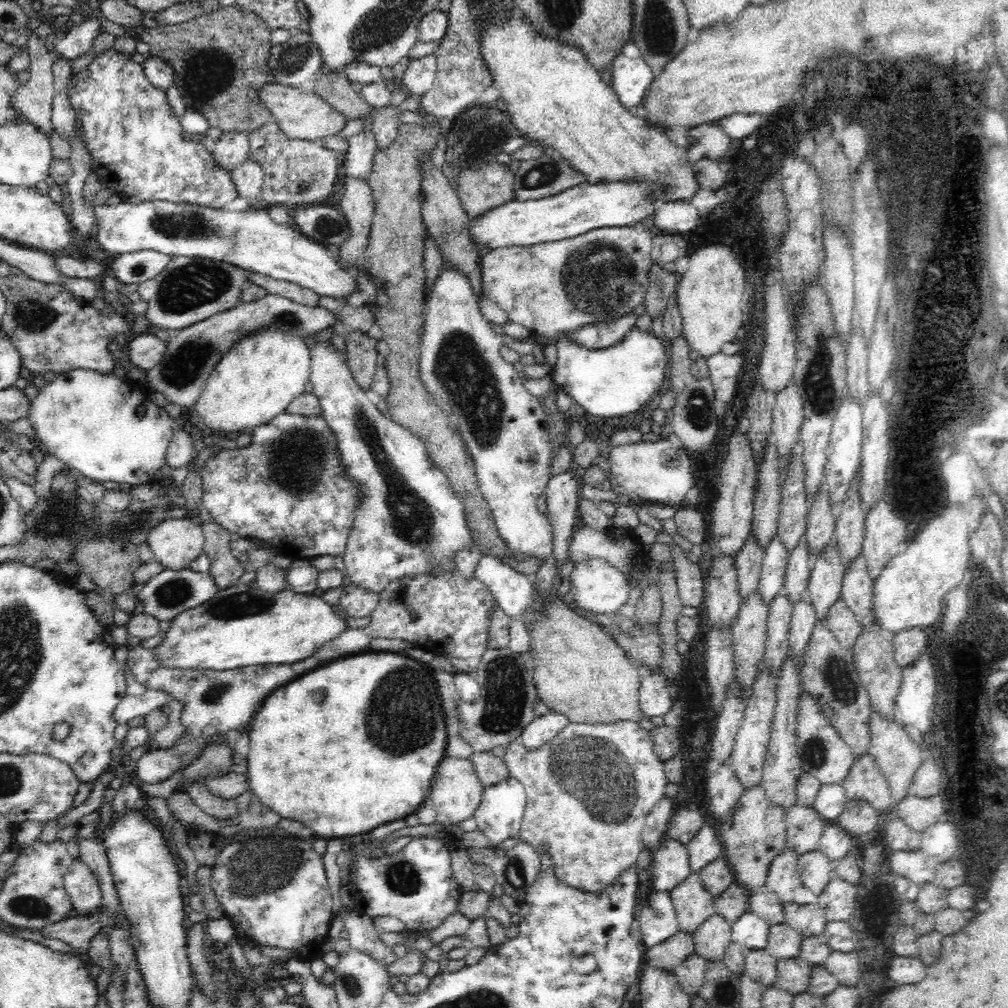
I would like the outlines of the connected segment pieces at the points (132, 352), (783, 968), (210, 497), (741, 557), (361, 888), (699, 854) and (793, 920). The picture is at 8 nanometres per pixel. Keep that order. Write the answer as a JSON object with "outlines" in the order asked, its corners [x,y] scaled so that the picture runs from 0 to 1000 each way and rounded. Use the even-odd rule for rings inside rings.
{"outlines":[[[[143,330],[135,333],[127,342],[127,354],[129,359],[147,368],[153,365],[165,351],[166,339],[151,331]]],[[[793,949],[776,951],[771,954],[771,969],[765,978],[790,987],[800,985],[807,957]]],[[[282,408],[272,415],[269,415],[265,420],[253,423],[250,427],[250,438],[246,442],[234,443],[232,445],[221,445],[212,452],[206,454],[198,464],[198,473],[200,473],[201,490],[198,498],[198,504],[203,510],[203,514],[216,521],[222,523],[229,530],[235,528],[240,533],[247,536],[258,536],[260,539],[267,542],[269,545],[274,545],[282,548],[282,556],[305,555],[315,552],[339,552],[342,548],[347,533],[347,528],[350,526],[351,516],[354,514],[354,505],[358,498],[358,486],[355,483],[355,477],[351,477],[349,473],[343,473],[342,462],[339,462],[339,454],[335,447],[335,435],[331,432],[331,427],[327,426],[323,415],[319,412],[315,413],[297,413],[296,411],[287,411]],[[290,464],[290,472],[284,470],[284,466]]],[[[744,526],[744,532],[740,534],[738,543],[732,548],[729,558],[735,597],[738,597],[744,589],[748,589],[750,583],[752,583],[758,551],[758,543],[754,543],[749,532],[747,532],[747,528]]],[[[409,829],[407,835],[397,845],[391,845],[387,849],[377,849],[377,851],[357,850],[357,853],[354,853],[353,875],[349,877],[349,887],[354,894],[354,904],[370,911],[377,909],[396,911],[401,915],[404,925],[419,926],[431,923],[446,907],[454,903],[455,893],[459,887],[452,872],[451,875],[446,875],[446,866],[449,866],[446,844],[456,840],[455,838],[456,834],[453,832]]],[[[698,817],[692,827],[682,837],[686,865],[692,865],[708,855],[714,847],[717,847],[717,837],[712,828],[712,822],[704,817]]],[[[778,896],[777,916],[794,924],[797,930],[815,928],[821,914],[817,902],[811,896],[798,898]]]]}

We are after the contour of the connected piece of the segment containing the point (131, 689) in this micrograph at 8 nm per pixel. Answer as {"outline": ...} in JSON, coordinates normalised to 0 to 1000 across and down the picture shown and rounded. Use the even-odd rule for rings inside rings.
{"outline":[[[128,665],[124,667],[126,677],[125,690],[113,702],[113,715],[123,718],[135,710],[144,711],[154,702],[161,702],[167,698],[168,688],[162,685],[153,685],[137,677]]]}

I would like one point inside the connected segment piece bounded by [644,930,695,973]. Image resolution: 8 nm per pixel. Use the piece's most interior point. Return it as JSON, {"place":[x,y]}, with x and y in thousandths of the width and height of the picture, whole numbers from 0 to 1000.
{"place":[661,948]}

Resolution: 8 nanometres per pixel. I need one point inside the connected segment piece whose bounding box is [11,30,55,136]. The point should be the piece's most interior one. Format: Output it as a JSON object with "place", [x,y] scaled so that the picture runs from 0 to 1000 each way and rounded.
{"place":[34,100]}

